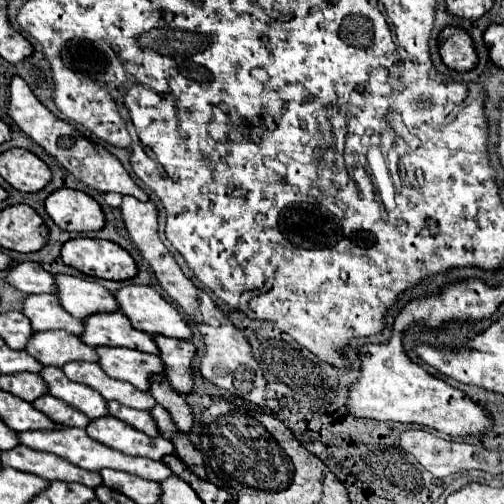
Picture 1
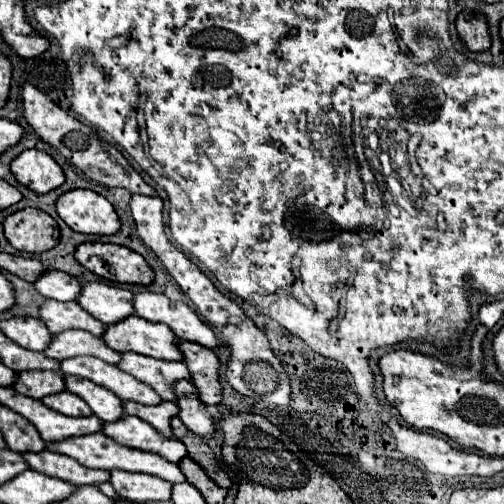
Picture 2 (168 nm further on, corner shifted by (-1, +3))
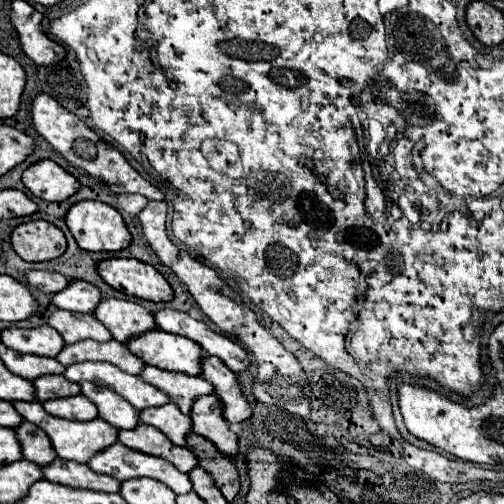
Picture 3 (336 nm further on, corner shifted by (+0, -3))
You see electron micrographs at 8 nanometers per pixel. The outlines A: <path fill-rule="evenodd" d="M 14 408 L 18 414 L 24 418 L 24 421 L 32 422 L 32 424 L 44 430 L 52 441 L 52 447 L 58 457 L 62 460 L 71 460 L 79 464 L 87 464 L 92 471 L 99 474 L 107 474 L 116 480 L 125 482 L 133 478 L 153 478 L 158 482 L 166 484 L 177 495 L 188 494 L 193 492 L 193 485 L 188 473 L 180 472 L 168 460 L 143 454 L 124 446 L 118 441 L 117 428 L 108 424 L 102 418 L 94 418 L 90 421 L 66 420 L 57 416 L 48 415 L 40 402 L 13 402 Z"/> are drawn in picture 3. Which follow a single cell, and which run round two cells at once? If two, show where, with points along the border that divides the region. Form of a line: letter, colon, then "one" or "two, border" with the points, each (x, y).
A: two, border (117, 441), (98, 451), (86, 463)

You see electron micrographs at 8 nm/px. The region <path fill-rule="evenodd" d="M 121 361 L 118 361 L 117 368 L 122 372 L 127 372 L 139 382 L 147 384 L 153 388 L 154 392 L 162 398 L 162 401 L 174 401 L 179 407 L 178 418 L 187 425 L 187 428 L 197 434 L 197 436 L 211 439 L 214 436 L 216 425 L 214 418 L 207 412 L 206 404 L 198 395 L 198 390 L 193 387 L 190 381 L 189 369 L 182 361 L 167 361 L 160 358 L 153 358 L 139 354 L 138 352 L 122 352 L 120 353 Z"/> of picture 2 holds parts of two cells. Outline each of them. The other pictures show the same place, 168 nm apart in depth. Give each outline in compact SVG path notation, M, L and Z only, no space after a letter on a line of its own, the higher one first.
M122 352L120 358L117 368L153 388L162 401L174 401L175 382L190 379L189 369L182 361L161 360L138 352Z
M190 379L175 382L173 391L176 397L174 402L179 407L178 418L181 422L187 425L193 434L211 439L216 431L214 418L207 412L206 404L203 404L198 390L193 387Z

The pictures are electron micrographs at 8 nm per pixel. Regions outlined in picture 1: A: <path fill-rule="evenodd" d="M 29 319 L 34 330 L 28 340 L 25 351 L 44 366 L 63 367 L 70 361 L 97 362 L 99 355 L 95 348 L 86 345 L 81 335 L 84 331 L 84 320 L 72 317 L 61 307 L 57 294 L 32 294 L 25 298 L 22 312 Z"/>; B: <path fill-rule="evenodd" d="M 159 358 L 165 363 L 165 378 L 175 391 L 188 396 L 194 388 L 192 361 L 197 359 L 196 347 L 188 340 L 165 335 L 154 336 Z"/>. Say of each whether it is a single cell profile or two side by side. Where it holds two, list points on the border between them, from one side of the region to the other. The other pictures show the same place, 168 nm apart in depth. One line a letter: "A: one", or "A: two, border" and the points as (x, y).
A: two, border (34, 332), (64, 329), (80, 336)
B: one

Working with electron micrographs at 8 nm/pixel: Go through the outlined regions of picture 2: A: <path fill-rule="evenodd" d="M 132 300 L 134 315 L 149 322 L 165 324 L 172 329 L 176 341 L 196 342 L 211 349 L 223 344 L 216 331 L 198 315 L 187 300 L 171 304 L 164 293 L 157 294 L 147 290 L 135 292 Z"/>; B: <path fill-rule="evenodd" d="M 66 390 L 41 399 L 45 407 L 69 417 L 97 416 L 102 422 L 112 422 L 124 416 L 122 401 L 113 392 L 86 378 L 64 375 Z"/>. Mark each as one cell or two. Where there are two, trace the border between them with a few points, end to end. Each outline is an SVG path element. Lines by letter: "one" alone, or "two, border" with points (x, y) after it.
A: one
B: two, border (66, 390), (75, 393), (93, 414)

